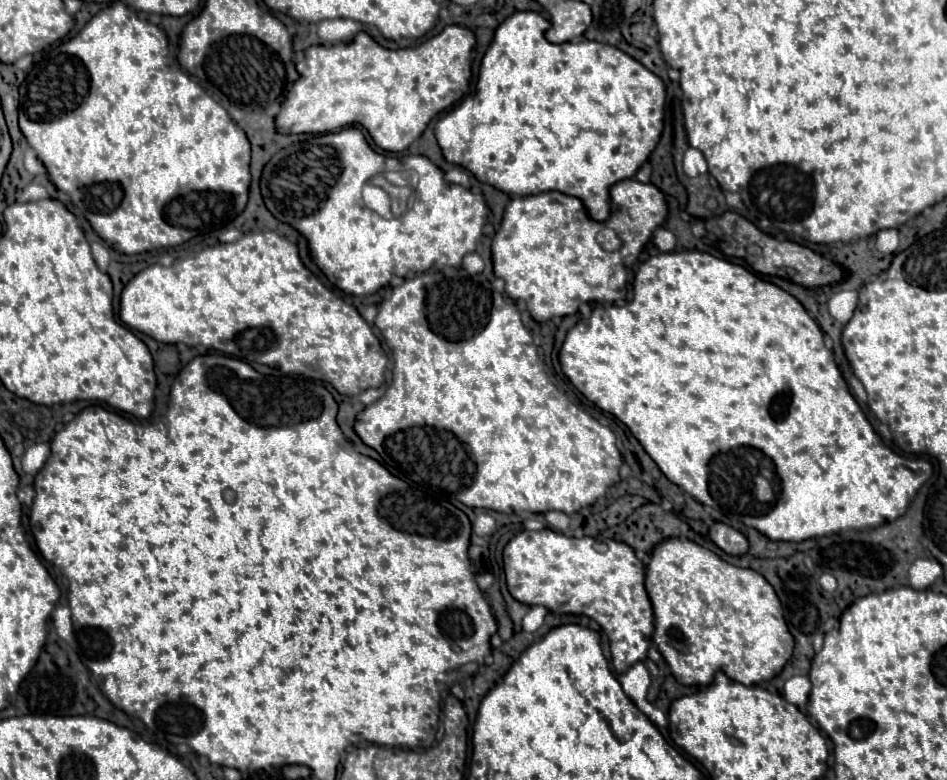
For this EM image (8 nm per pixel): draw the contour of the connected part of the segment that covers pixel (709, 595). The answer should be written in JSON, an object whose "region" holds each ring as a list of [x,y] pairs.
{"region":[[[667,538],[655,544],[651,562],[645,574],[645,588],[653,604],[655,630],[653,642],[665,656],[677,682],[687,686],[711,684],[715,672],[723,672],[729,678],[751,686],[771,680],[783,670],[793,652],[793,636],[783,620],[781,602],[773,592],[773,586],[755,570],[737,568],[721,560],[715,552],[681,538]]]}

